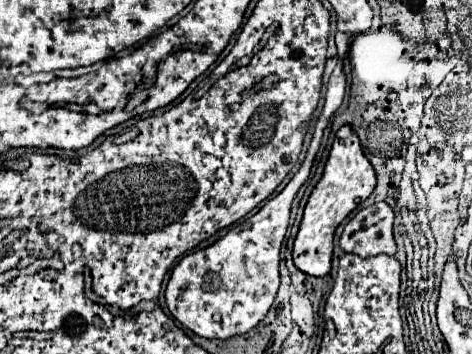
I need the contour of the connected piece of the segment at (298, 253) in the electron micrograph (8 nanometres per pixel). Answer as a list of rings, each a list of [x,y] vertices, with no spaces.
[[[343,125],[337,131],[337,137],[333,141],[329,159],[325,163],[323,177],[311,191],[309,201],[303,211],[299,233],[297,233],[295,245],[293,245],[293,263],[297,269],[301,269],[307,275],[315,275],[315,277],[323,277],[329,273],[335,229],[353,209],[357,209],[371,195],[373,187],[375,187],[373,165],[365,157],[363,147],[361,147],[359,137],[353,131],[353,127]]]

